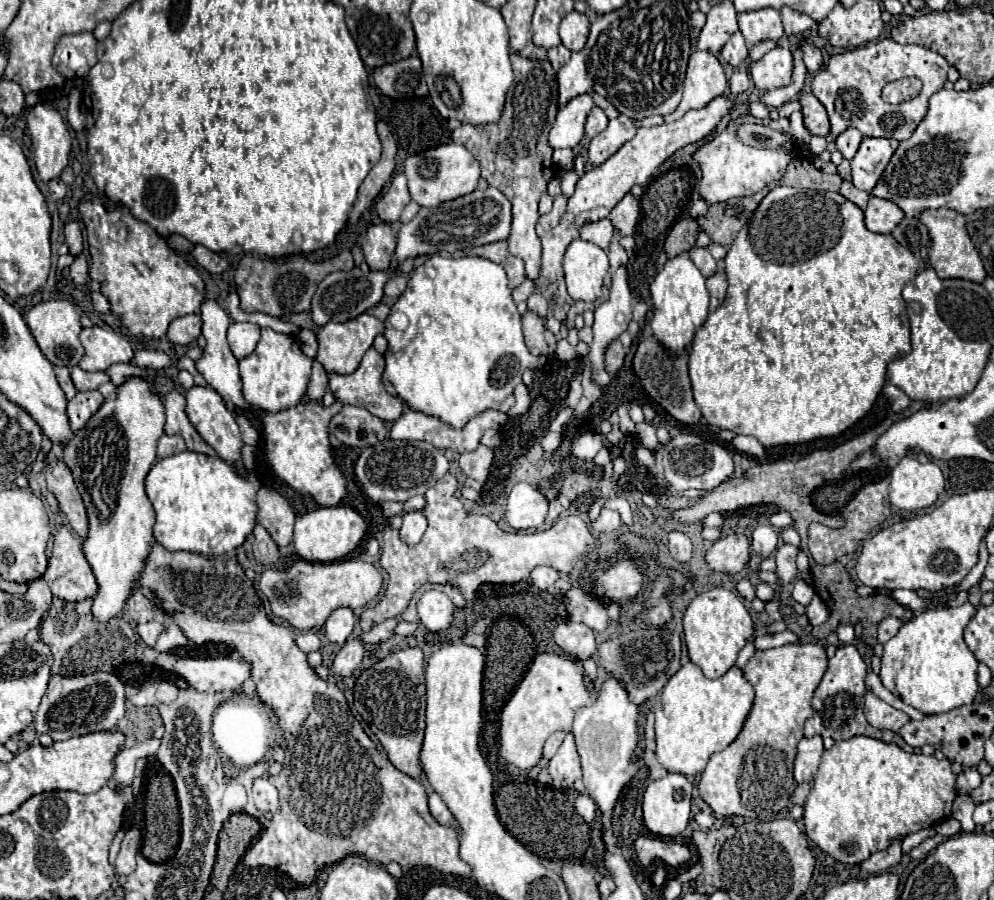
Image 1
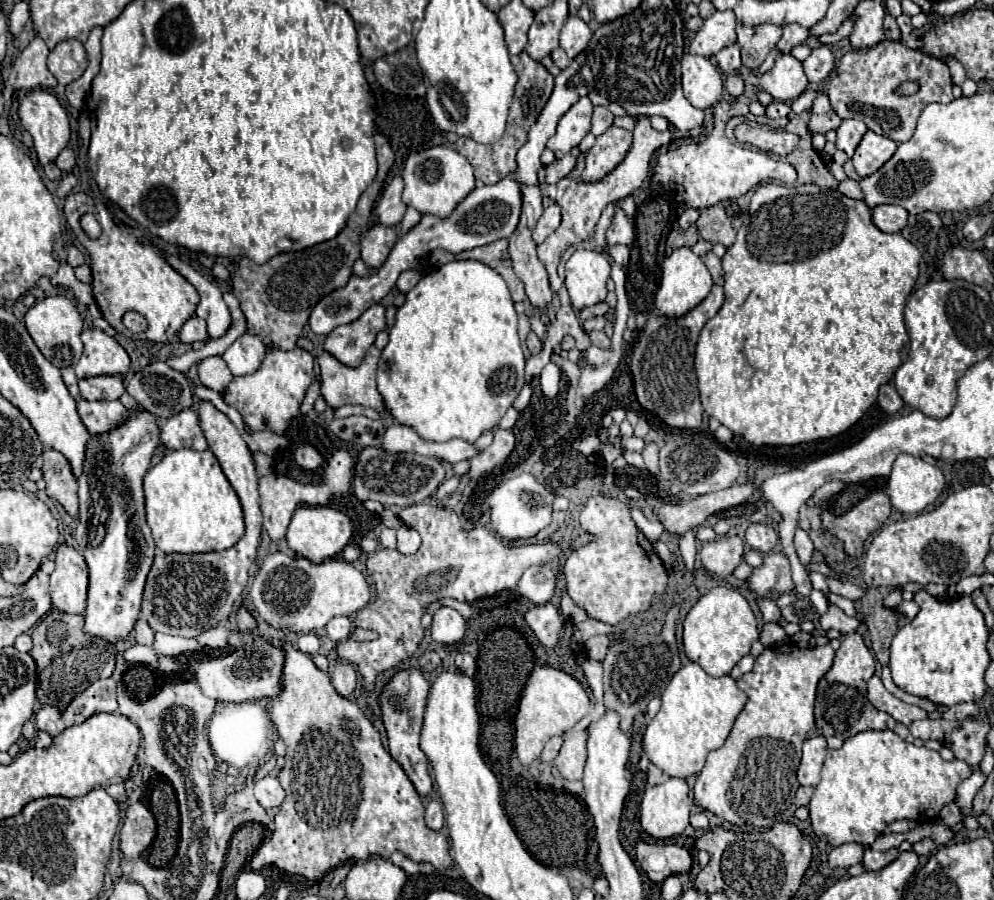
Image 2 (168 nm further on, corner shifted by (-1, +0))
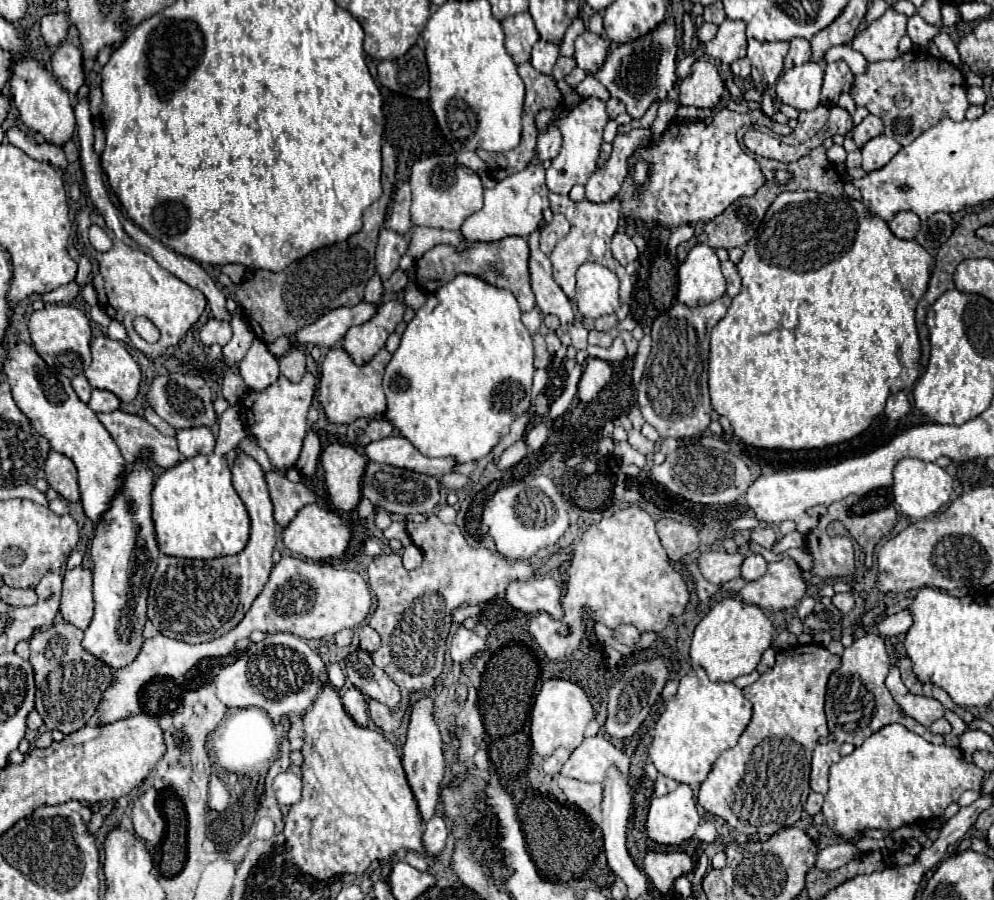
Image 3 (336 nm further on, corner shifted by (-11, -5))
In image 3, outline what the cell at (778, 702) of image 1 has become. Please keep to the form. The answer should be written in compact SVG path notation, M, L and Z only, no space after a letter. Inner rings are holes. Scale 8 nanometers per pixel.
M797 645L777 653L777 663L771 671L763 673L753 685L745 687L745 697L753 703L753 719L739 737L739 743L723 751L713 763L711 773L701 783L699 805L723 817L731 827L741 833L773 835L781 829L791 827L803 811L803 803L809 795L809 773L811 773L811 751L821 735L829 735L825 721L825 689L829 675L839 667L841 657L829 653L821 645Z

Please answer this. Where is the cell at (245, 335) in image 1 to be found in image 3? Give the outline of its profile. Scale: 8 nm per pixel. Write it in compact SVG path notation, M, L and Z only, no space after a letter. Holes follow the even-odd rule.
M255 339L251 349L239 363L239 373L249 389L265 389L277 381L279 365L277 359L269 353L267 345Z

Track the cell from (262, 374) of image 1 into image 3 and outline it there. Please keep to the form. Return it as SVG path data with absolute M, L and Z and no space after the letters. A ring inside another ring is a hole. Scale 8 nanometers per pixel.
M305 371L299 383L291 383L285 375L279 375L279 379L271 387L263 391L247 391L247 395L241 401L241 411L245 415L251 435L257 439L261 449L267 451L271 463L279 469L293 467L299 457L303 437L309 427L307 411L313 403L315 385L317 385L317 377L311 371Z

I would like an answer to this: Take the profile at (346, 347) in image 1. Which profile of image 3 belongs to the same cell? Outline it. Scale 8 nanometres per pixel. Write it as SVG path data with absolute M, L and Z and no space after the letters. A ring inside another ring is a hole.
M385 301L379 305L371 321L351 327L343 339L343 349L351 355L351 361L359 365L369 363L385 347L387 335L395 331L403 313L405 305L401 301Z

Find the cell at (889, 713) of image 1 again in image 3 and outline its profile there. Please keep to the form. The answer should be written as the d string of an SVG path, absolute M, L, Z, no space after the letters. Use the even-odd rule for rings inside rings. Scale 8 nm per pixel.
M891 667L887 679L885 679L885 687L889 689L891 697L895 699L895 703L899 703L901 711L907 713L909 717L913 717L917 723L929 727L933 721L941 719L945 709L943 705L937 701L937 699L931 699L931 697L917 697L917 695L911 695L901 677L899 677L899 669L897 667Z

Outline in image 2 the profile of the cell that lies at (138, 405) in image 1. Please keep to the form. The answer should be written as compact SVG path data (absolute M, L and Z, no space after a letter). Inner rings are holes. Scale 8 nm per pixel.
M139 410L119 428L93 436L79 478L77 548L89 568L89 594L83 632L109 644L125 642L137 622L145 578L153 564L153 538L145 522L143 476L159 444L159 428L147 410Z

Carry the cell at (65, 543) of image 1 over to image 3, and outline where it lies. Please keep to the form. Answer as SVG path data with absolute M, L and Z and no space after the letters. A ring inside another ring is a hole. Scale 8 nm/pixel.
M75 567L63 577L61 615L65 623L87 629L93 619L93 573L85 567Z

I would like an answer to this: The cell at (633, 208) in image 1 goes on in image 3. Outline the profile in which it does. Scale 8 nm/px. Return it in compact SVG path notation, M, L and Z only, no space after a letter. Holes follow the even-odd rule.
M615 233L613 243L611 243L611 251L613 251L613 257L621 265L627 265L629 261L635 261L639 257L637 247L635 247L631 235L627 235L627 233Z

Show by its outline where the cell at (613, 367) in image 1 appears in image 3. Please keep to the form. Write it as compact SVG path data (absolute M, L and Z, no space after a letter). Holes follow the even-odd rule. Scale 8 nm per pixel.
M589 331L589 345L599 345L599 347L611 347L613 339L605 331Z

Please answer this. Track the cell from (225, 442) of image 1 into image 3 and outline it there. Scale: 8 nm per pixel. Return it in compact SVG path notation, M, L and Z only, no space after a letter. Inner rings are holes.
M239 449L235 451L237 457L231 469L233 487L243 499L251 517L251 535L247 547L233 557L217 557L209 561L161 555L157 571L151 579L147 615L161 635L179 639L183 643L207 643L235 629L261 593L273 569L271 553L275 549L275 519L265 473L251 455L243 455Z

